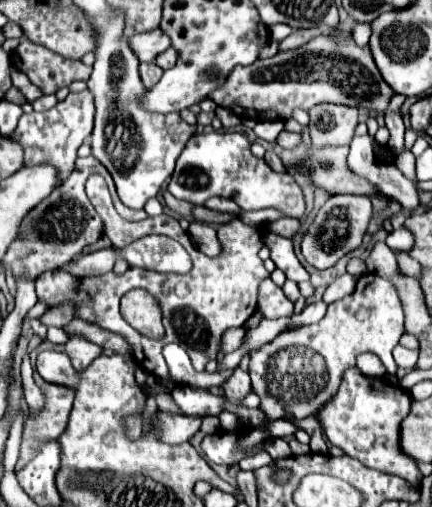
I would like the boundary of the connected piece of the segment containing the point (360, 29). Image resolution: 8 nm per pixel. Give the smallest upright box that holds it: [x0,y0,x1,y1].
[353,23,371,45]

